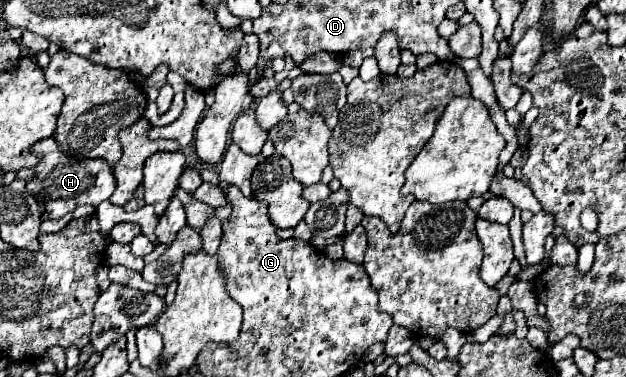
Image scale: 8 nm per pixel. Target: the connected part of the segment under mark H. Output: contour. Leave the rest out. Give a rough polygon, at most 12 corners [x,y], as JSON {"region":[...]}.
{"region":[[52,138],[34,144],[40,162],[16,176],[42,220],[80,204],[98,206],[116,188],[108,162],[68,158]]}

